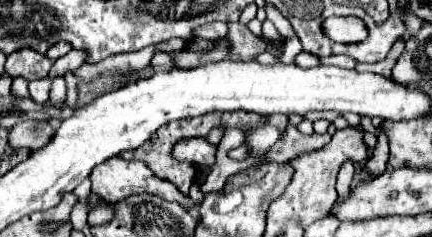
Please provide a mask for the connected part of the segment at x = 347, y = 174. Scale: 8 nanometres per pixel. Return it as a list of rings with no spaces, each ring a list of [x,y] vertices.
[[[346,161],[341,165],[335,186],[338,193],[335,205],[340,204],[349,195],[354,172],[355,167],[353,162]]]

